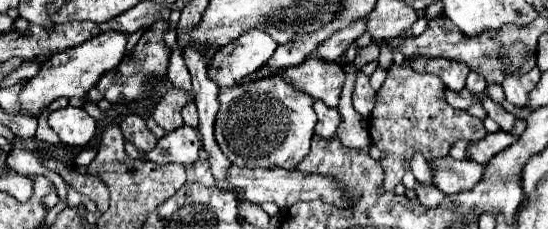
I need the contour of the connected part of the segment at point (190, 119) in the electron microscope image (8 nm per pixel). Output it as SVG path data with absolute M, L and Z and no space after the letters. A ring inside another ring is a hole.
M187 103L181 113L183 113L185 125L191 125L191 127L197 127L197 125L199 125L199 117L197 117L197 107L195 107L195 103Z

